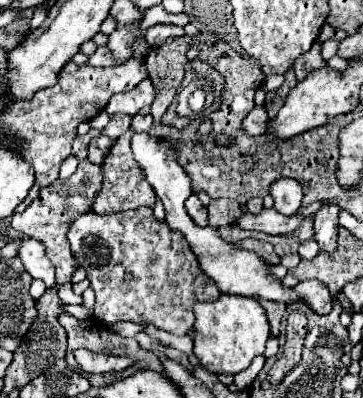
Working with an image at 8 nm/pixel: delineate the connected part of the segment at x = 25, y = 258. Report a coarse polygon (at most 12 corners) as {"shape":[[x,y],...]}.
{"shape":[[24,238],[18,256],[32,278],[54,288],[54,264],[42,242]]}

